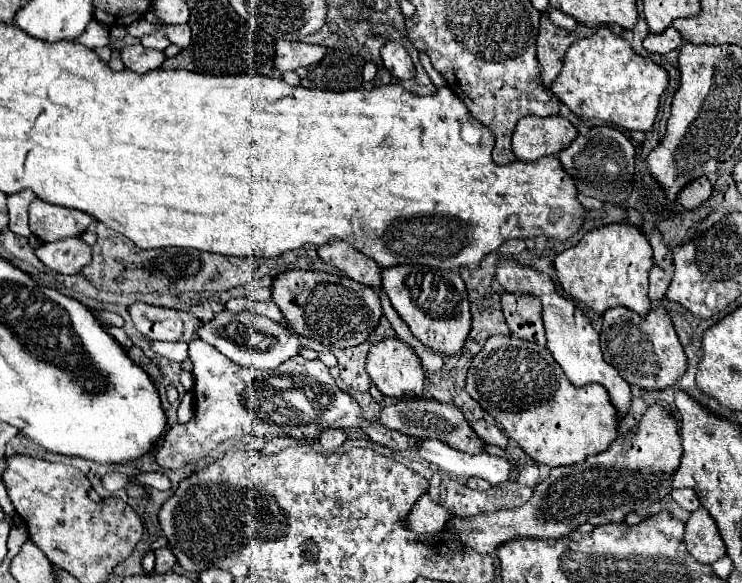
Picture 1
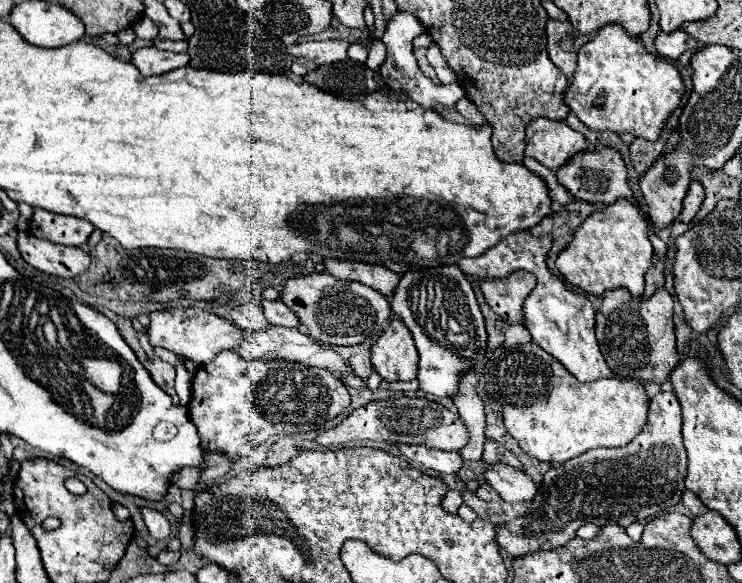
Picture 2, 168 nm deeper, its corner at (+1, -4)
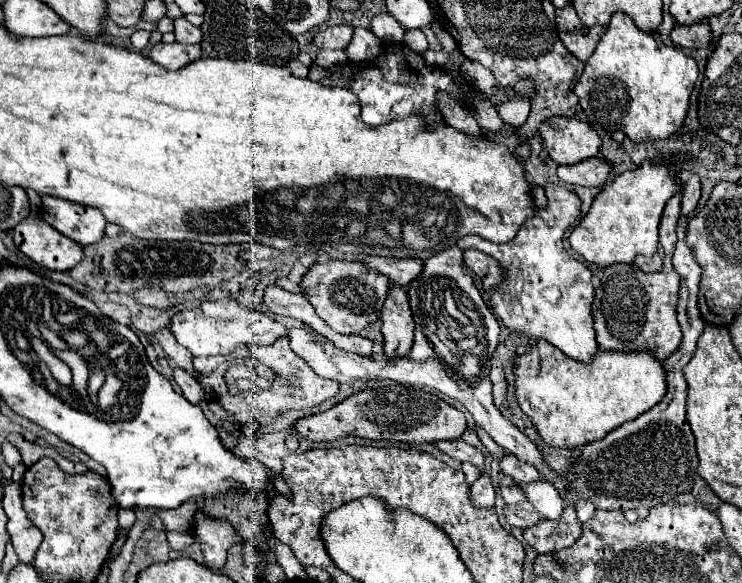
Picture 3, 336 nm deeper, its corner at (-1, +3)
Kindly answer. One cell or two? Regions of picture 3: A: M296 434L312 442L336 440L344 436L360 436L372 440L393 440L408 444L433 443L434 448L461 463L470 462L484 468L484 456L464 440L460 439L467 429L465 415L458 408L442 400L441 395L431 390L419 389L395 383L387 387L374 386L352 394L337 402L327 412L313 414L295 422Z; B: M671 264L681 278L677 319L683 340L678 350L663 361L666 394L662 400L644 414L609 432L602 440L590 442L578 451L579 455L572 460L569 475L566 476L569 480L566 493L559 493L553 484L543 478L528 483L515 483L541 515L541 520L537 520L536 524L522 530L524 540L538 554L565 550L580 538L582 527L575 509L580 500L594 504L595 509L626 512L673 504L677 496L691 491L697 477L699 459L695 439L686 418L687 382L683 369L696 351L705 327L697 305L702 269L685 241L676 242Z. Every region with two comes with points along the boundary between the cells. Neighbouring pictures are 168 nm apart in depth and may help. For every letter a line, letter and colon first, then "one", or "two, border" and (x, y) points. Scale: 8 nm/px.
A: two, border (459, 439), (454, 438), (432, 442)
B: two, border (561, 493), (561, 513), (555, 519), (541, 517)

